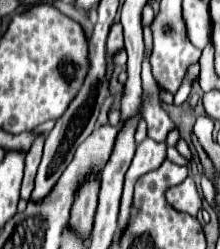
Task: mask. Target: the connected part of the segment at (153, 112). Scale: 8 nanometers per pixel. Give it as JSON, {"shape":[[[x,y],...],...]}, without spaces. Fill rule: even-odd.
{"shape":[[[145,27],[143,33],[145,39],[145,57],[143,57],[143,91],[145,91],[145,103],[143,103],[143,119],[147,123],[147,137],[155,141],[165,141],[169,131],[175,129],[175,123],[169,119],[169,115],[159,105],[159,85],[153,77],[149,57],[153,48],[152,31]]]}

